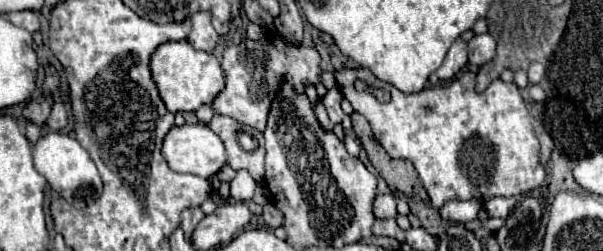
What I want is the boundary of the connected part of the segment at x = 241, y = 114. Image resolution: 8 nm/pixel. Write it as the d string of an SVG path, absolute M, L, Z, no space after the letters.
M274 36L266 44L244 40L240 44L230 44L224 48L222 70L226 78L224 90L214 98L212 106L216 114L226 114L242 124L248 124L256 130L266 128L266 118L270 112L270 104L280 90L280 84L286 80L302 94L306 86L320 84L320 54L316 48L308 46L290 46L280 36Z

